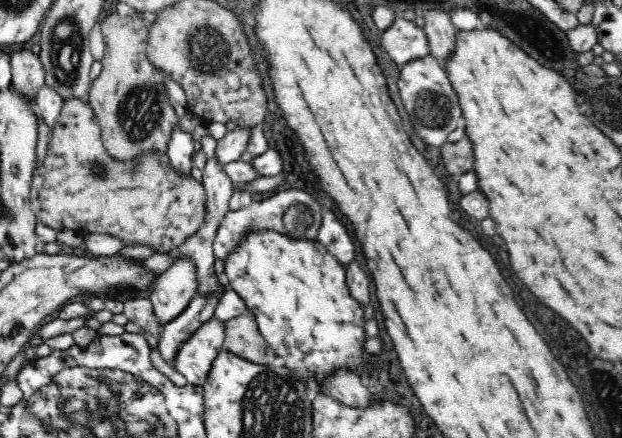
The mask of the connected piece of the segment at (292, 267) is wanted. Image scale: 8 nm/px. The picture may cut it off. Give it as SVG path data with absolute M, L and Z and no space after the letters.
M272 228L254 229L246 231L239 241L232 247L232 250L225 256L223 272L224 278L228 279L229 287L244 300L247 306L246 311L251 313L257 322L259 331L264 335L264 339L268 342L269 347L276 351L278 356L284 358L290 370L294 371L298 377L306 384L306 380L315 380L316 373L329 373L338 367L348 367L356 372L356 364L360 364L362 356L366 352L362 351L362 341L366 339L364 335L364 321L362 319L362 306L360 306L351 296L346 282L346 268L344 268L329 252L328 249L320 244L317 239L310 240L304 237L290 237L284 233L280 233Z

